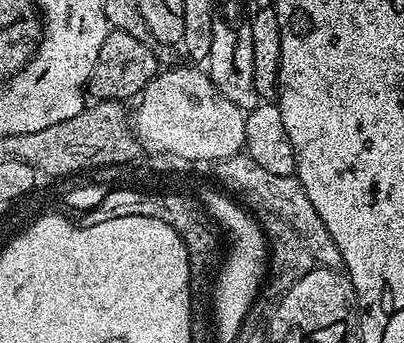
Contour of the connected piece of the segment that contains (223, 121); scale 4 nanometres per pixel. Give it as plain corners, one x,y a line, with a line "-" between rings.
184,64
158,72
141,90
135,120
140,124
142,137
158,148
185,154
187,163
216,163
242,152
246,110
235,107
231,99
223,96
204,68

